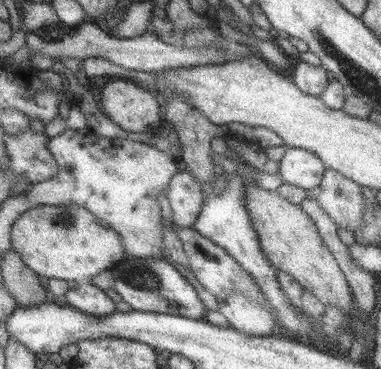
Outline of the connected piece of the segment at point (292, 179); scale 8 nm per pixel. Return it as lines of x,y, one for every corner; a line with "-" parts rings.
287,147
279,162
283,182
300,186
308,192
318,189
326,169
317,154
299,148

